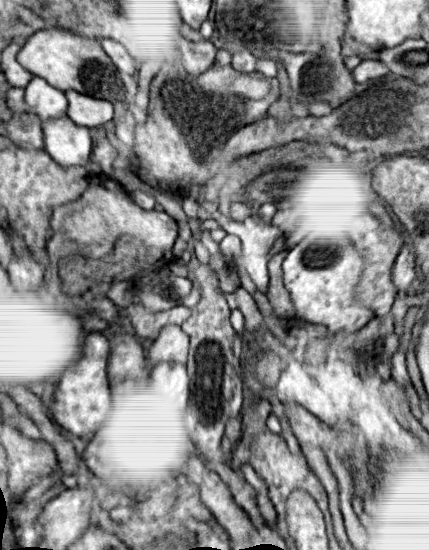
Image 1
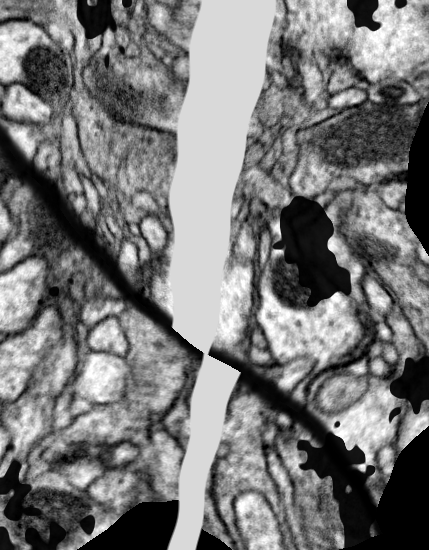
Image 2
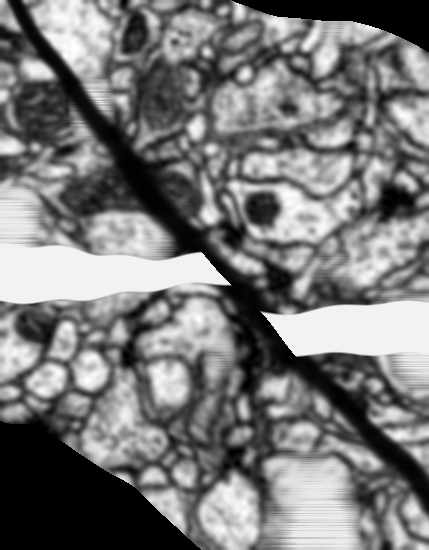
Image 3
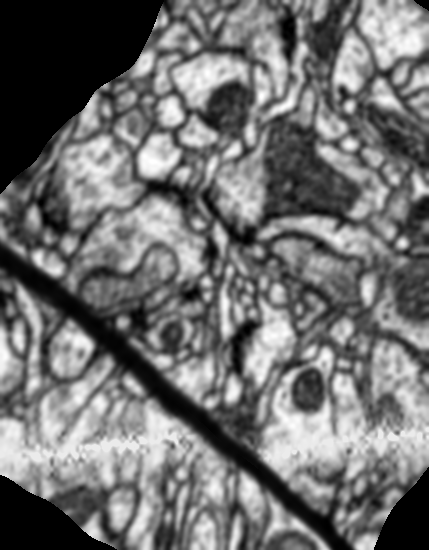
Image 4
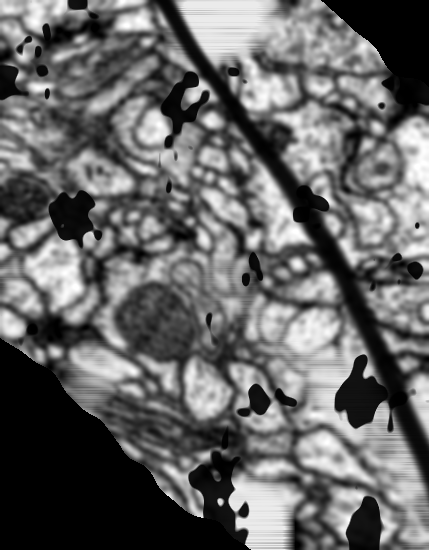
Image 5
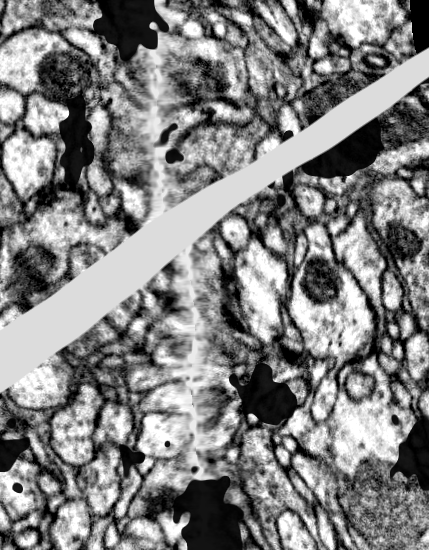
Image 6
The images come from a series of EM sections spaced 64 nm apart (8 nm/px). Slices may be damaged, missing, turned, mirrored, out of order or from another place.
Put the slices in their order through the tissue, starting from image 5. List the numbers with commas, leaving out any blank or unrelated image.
5, 2, 6, 4, 1, 3

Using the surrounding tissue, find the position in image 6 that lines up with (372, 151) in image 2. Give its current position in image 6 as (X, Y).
(390, 141)

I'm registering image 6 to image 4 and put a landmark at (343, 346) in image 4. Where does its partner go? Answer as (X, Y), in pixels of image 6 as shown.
(326, 217)

